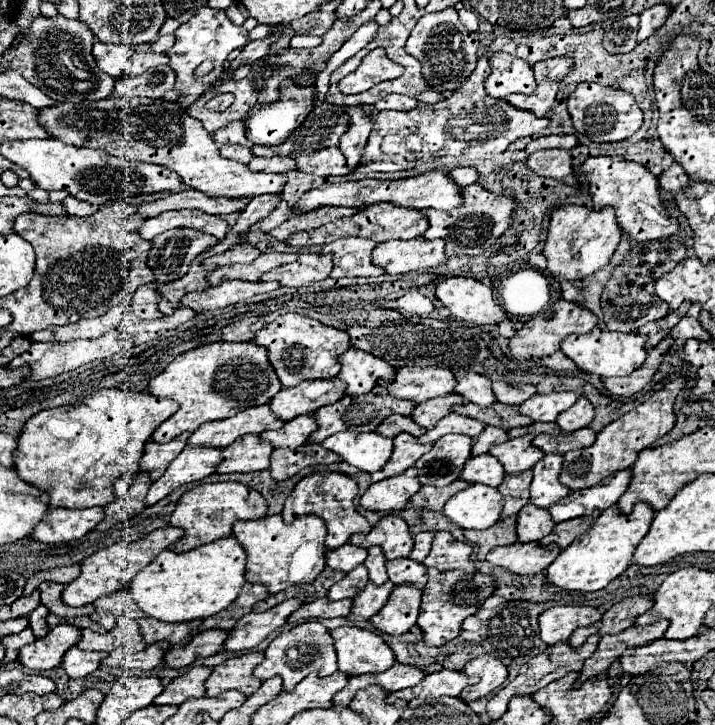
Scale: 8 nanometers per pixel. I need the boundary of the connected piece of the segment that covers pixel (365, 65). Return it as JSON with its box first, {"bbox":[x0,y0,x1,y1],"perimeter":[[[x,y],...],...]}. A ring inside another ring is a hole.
{"bbox":[338,48,402,94],"perimeter":[[[376,48],[366,55],[356,72],[352,72],[350,76],[346,76],[340,82],[338,88],[344,94],[360,94],[360,92],[370,90],[378,82],[394,80],[400,74],[402,74],[402,68],[398,64],[390,62],[390,58],[386,56],[383,48]]]}

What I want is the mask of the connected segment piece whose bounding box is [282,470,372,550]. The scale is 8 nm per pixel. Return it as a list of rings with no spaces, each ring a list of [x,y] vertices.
[[[320,470],[320,472],[312,472],[308,476],[304,476],[296,488],[292,490],[292,494],[286,498],[284,502],[284,510],[282,510],[282,518],[286,524],[294,522],[298,516],[304,514],[316,514],[320,516],[326,526],[328,526],[328,534],[326,534],[326,548],[340,548],[342,544],[348,542],[348,538],[356,532],[370,532],[372,526],[368,524],[368,520],[364,516],[360,516],[354,508],[354,498],[358,494],[358,486],[356,482],[342,474],[342,472],[332,472],[332,470]]]

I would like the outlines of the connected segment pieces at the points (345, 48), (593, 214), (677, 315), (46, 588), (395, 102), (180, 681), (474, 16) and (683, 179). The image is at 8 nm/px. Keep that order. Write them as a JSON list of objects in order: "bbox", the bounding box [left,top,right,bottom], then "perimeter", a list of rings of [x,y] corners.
[{"bbox":[324,21,376,74],"perimeter":[[[375,21],[368,22],[368,24],[359,28],[338,51],[330,56],[324,72],[332,74],[334,68],[338,68],[340,64],[344,64],[348,58],[352,58],[356,52],[359,52],[360,48],[364,48],[374,38],[374,28],[376,28]]]},{"bbox":[542,206,622,280],"perimeter":[[[560,206],[550,216],[548,236],[542,254],[546,256],[548,270],[554,276],[560,276],[564,280],[580,280],[608,264],[620,238],[622,232],[612,206],[604,206],[602,210],[586,206]]]},{"bbox":[638,302,690,352],"perimeter":[[[682,302],[678,310],[668,312],[668,316],[664,316],[662,320],[658,320],[658,322],[648,322],[648,324],[638,328],[639,334],[646,334],[646,336],[648,336],[648,342],[646,342],[646,350],[648,350],[648,352],[670,332],[670,328],[672,328],[674,324],[678,324],[678,320],[688,312],[688,308],[690,308],[690,302]]]},{"bbox":[40,582,94,618],"perimeter":[[[42,582],[40,592],[42,592],[42,604],[50,608],[50,612],[58,614],[60,618],[72,618],[72,616],[90,616],[94,612],[94,606],[82,606],[82,608],[72,608],[62,602],[62,584],[56,582]]]},{"bbox":[374,94,418,110],"perimeter":[[[390,94],[380,98],[374,108],[376,110],[412,110],[418,106],[418,100],[412,96],[404,96],[404,94]]]},{"bbox":[154,666,212,706],"perimeter":[[[194,666],[194,668],[186,670],[182,676],[178,676],[178,678],[168,682],[164,692],[154,698],[154,704],[180,706],[188,698],[204,698],[206,696],[204,682],[210,676],[210,672],[212,670],[206,668],[206,666]]]},{"bbox":[459,8,479,32],"perimeter":[[[466,8],[461,9],[459,12],[460,21],[470,30],[471,32],[476,32],[479,28],[479,15],[472,10],[467,10]]]},{"bbox":[658,162,688,192],"perimeter":[[[674,162],[670,166],[670,170],[664,170],[662,174],[658,174],[658,182],[660,182],[660,188],[662,190],[678,192],[678,188],[684,188],[688,184],[688,176],[686,176],[684,168]]]}]

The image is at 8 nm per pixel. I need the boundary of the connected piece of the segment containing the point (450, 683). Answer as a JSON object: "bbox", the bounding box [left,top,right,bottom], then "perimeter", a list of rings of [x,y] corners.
{"bbox":[386,670,478,702],"perimeter":[[[440,670],[434,674],[426,674],[426,678],[414,686],[414,688],[406,688],[406,690],[396,690],[392,692],[386,702],[394,702],[398,698],[404,700],[412,700],[412,698],[438,698],[438,696],[460,696],[460,692],[470,686],[476,684],[478,678],[474,676],[466,676],[464,672],[456,672],[456,670]]]}

